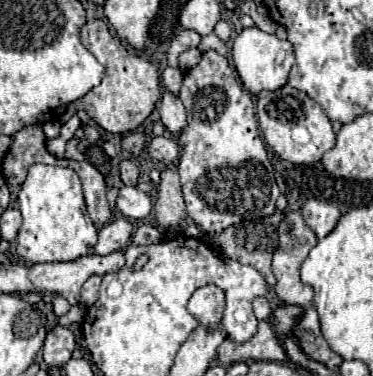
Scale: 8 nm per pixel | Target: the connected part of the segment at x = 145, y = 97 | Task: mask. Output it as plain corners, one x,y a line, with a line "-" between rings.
101,19
99,21
89,21
89,23
83,25
81,41
95,57
107,57
105,75
103,75
99,87
91,89
87,95
83,95
81,99
69,104
59,121
64,124
77,111
83,110
99,127
103,127
109,133
123,135
123,133
129,133
129,131
137,129
151,115
151,111
155,109
155,103
161,97
157,67
153,63
145,61
143,57
131,55
127,51
127,47
121,43
121,39
111,35
107,23
101,21

